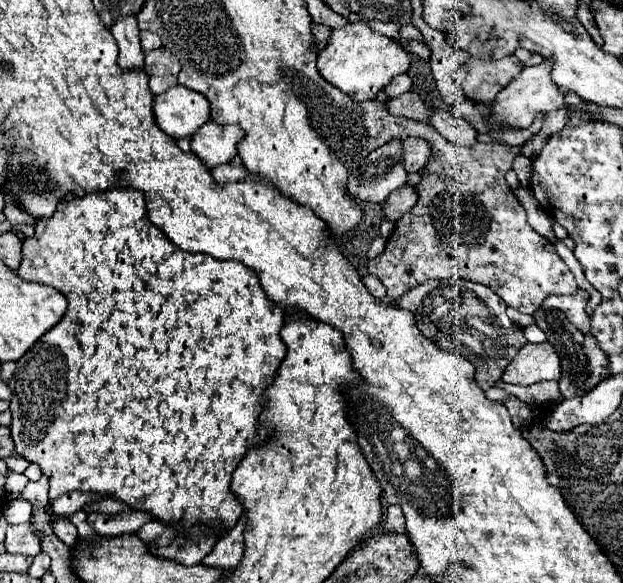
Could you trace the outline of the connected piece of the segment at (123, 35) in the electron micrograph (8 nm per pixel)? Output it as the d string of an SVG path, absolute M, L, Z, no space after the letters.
M126 16L120 18L112 28L110 28L114 40L120 46L120 56L118 64L124 70L134 70L134 68L144 68L144 52L140 46L140 30L136 16Z

